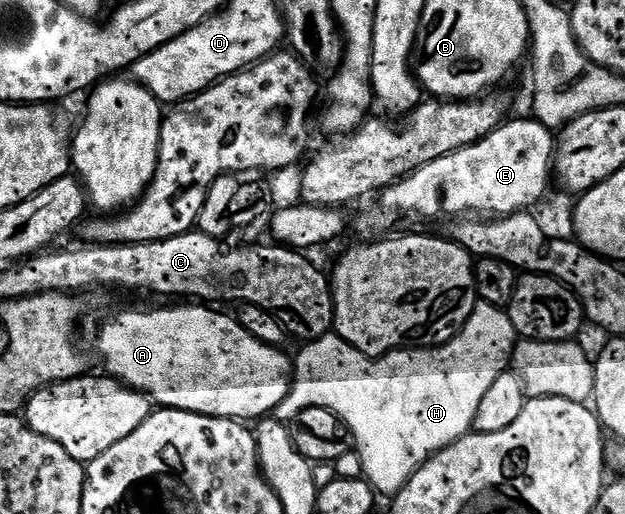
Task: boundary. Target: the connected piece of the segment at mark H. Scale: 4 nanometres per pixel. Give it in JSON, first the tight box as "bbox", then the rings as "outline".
{"bbox":[275,302,519,494],"outline":[[[478,302],[471,318],[463,325],[455,338],[431,348],[410,346],[386,356],[364,356],[355,350],[342,336],[330,334],[317,340],[302,343],[301,353],[293,364],[293,379],[287,398],[275,409],[276,419],[291,422],[308,408],[326,408],[336,414],[353,435],[355,451],[365,461],[364,479],[378,494],[396,494],[407,486],[421,465],[455,441],[470,435],[475,410],[495,378],[510,367],[513,350],[519,337],[508,311],[484,302]]]}

